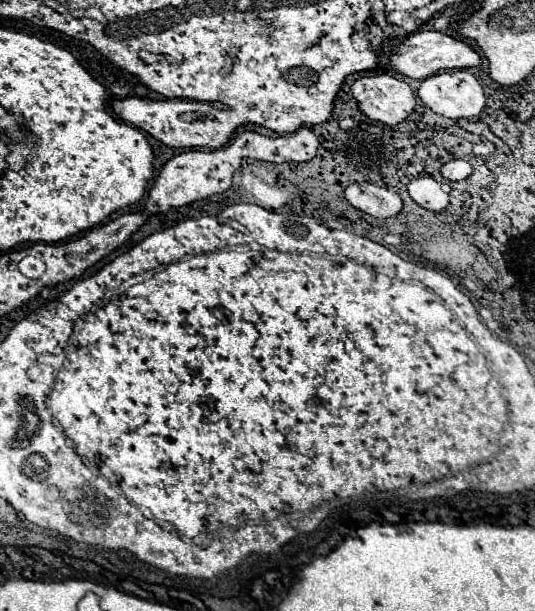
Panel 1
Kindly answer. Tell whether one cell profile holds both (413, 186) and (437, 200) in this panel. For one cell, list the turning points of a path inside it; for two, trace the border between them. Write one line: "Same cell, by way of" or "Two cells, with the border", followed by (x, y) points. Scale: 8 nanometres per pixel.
Same cell, by way of (425, 190)

